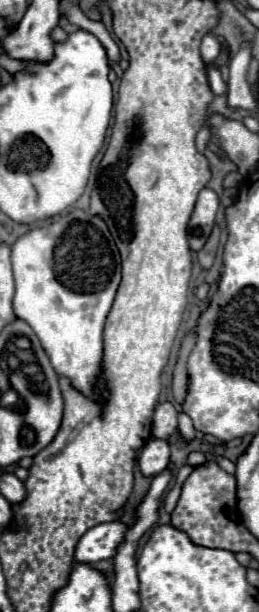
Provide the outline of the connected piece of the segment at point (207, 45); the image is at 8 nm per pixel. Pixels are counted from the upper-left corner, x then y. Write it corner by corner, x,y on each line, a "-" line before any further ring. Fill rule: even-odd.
207,34
203,38
203,42
201,42
201,56
203,56
203,60
209,64
211,60
217,58
219,50
221,50
221,44
219,44
217,36
215,34

